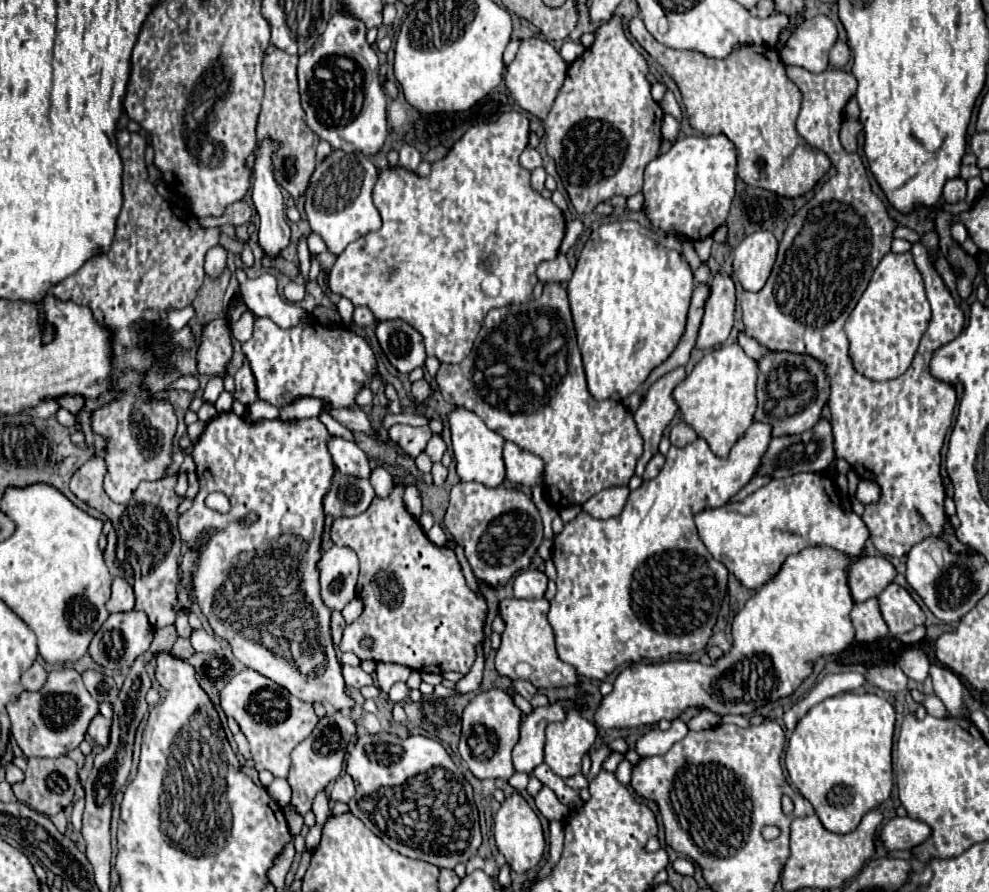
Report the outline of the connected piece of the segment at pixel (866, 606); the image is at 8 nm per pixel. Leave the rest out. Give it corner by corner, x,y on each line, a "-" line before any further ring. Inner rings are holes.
870,598
866,602
854,604
852,612
850,612
850,620
856,628
856,642
876,642
880,638
888,636
888,626
880,614
878,608
878,600

